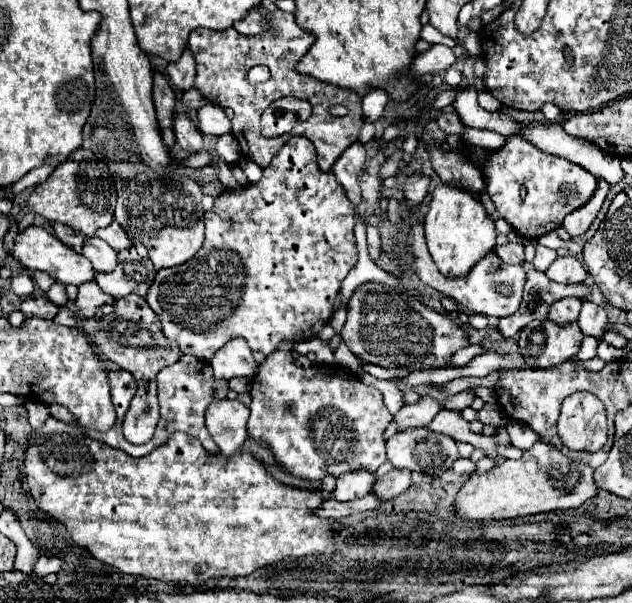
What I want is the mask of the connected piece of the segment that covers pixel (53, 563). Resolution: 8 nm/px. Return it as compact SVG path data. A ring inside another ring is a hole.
M42 554L40 558L38 558L38 562L36 562L36 568L34 568L34 574L36 576L46 576L46 574L52 574L52 572L58 572L60 570L60 558L56 558L56 556L46 556L46 554Z

